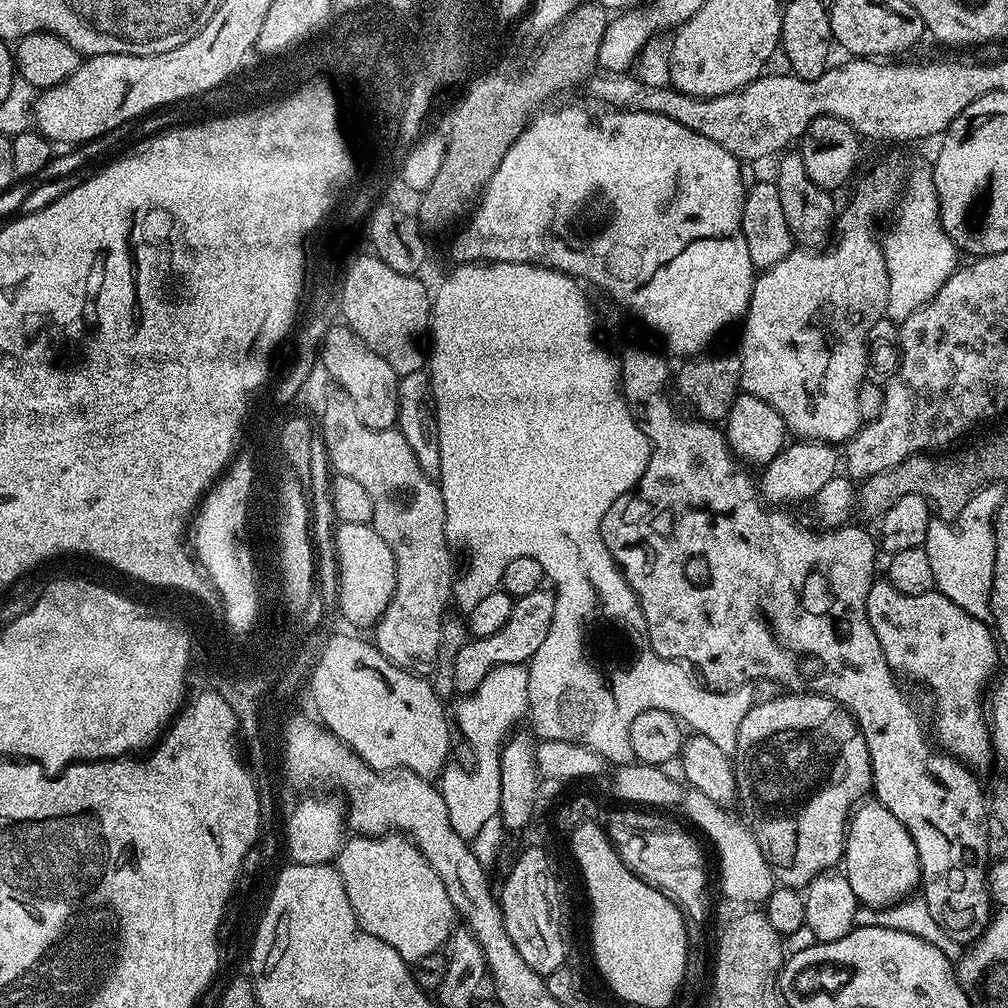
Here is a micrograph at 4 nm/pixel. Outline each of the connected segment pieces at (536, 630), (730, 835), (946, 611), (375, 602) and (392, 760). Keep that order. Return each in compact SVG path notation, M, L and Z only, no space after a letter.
M541 590L534 594L519 597L510 610L510 618L506 618L506 626L498 630L498 634L490 634L486 638L472 638L460 647L454 658L453 689L457 693L467 694L475 690L490 674L493 666L498 664L527 665L532 655L546 639L550 631L550 622L554 617L555 595L551 591Z
M692 790L683 797L682 809L712 839L720 855L720 888L728 900L744 906L760 906L767 901L774 887L772 867L766 862L755 836L731 816L727 807L710 802L706 794Z
M884 578L873 579L866 614L893 672L928 684L932 691L936 699L935 743L973 770L986 767L994 760L994 749L986 700L980 695L989 691L1002 655L993 629L938 591L917 596L898 594Z
M340 524L335 529L335 548L339 568L338 612L356 627L353 629L371 629L392 601L396 589L394 554L371 524Z
M352 635L356 636L330 637L324 649L319 649L310 669L312 704L320 715L319 723L376 772L391 774L403 770L425 778L439 777L439 772L448 760L448 751L452 748L453 729L450 727L449 713L448 716L444 713L445 701L436 695L431 683L423 675L394 666L394 662L386 659L371 639L363 640L360 637L363 635Z

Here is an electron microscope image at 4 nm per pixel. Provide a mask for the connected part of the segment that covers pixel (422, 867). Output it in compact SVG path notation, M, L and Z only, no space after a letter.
M353 835L340 845L334 867L346 886L360 927L382 938L382 942L397 950L404 960L423 961L447 945L458 920L456 907L446 894L442 878L438 878L430 862L426 862L407 836Z

